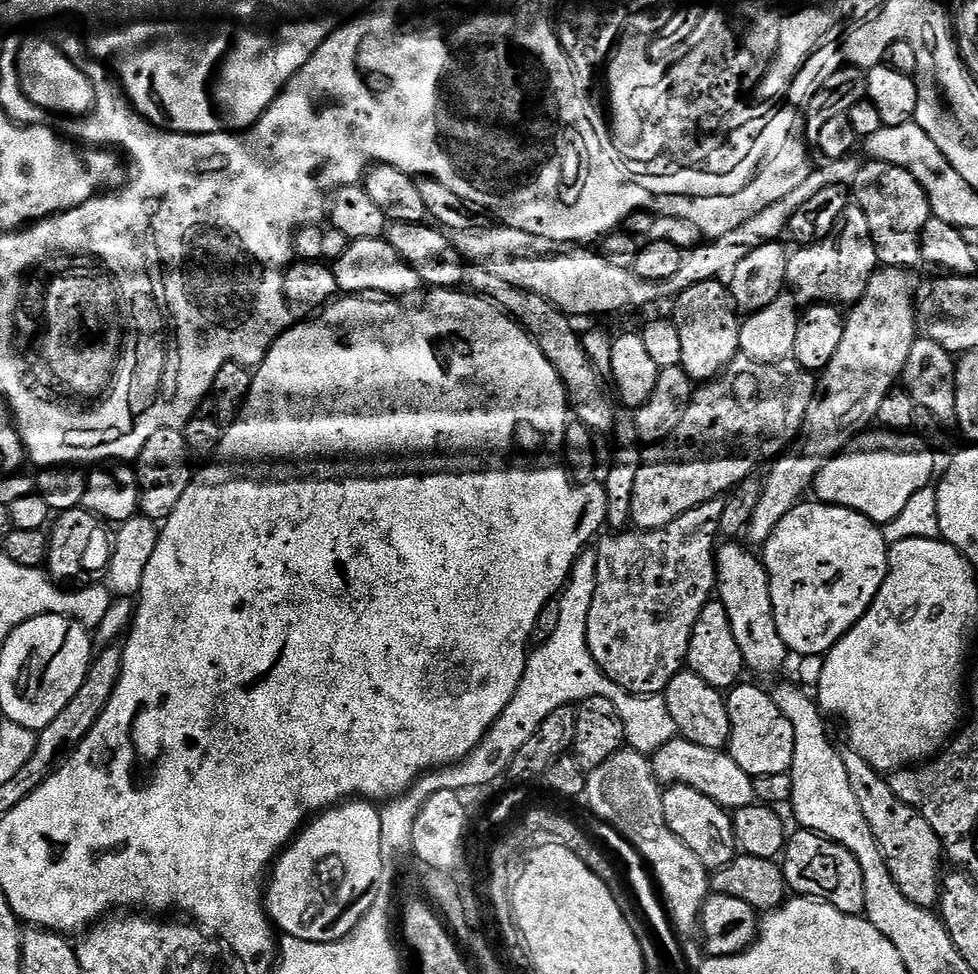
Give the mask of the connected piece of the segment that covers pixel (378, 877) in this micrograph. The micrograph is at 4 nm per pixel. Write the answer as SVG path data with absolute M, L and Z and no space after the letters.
M360 798L341 802L319 813L276 857L264 893L268 918L286 936L319 944L340 940L350 935L370 906L374 906L376 889L386 875L384 867L386 861L380 841L380 808Z

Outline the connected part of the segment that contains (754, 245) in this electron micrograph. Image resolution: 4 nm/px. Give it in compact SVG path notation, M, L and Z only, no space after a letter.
M849 154L840 160L821 163L821 168L819 165L813 170L806 178L806 182L802 182L802 186L796 187L791 194L786 194L786 198L774 202L774 206L766 206L766 210L758 210L758 214L754 214L754 218L748 219L747 222L742 222L742 226L738 226L738 230L730 230L730 234L722 234L722 238L701 242L696 247L687 249L682 258L682 266L678 266L678 271L672 277L662 278L662 282L650 282L644 278L638 278L636 272L631 268L614 266L614 262L606 262L606 258L600 255L599 251L592 249L591 252L588 249L591 247L577 246L572 242L563 244L557 240L535 236L526 230L518 230L511 226L499 226L500 228L469 226L463 231L455 233L454 248L457 248L466 259L473 260L478 267L485 268L490 275L505 280L503 282L505 285L522 288L525 292L533 292L546 298L551 304L562 309L569 318L604 316L607 312L620 312L623 308L648 308L651 304L662 303L663 300L665 302L675 300L678 294L682 294L682 290L690 290L690 286L698 286L698 282L715 280L731 273L732 268L738 266L738 262L742 262L742 258L746 258L746 254L750 254L750 250L758 250L758 246L777 243L781 239L780 235L783 237L787 233L790 218L794 218L794 210L798 210L798 206L808 202L818 190L824 190L826 186L838 184L851 185L852 179L856 177L861 166L861 161L855 160L854 157L855 155Z

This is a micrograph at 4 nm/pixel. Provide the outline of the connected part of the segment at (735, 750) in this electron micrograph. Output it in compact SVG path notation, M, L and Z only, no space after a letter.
M741 682L727 693L726 699L732 731L727 751L734 762L754 778L788 772L794 758L794 726L790 726L790 718L778 710L771 695L752 684Z

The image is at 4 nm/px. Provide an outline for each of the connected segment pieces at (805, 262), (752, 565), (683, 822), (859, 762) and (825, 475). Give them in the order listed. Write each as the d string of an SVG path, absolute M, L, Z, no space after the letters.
M855 206L842 210L840 223L827 240L797 247L788 257L787 287L801 305L834 304L851 306L866 294L870 278L878 271L876 247L870 234L866 214Z
M724 542L716 550L716 592L722 606L726 606L726 614L730 614L730 628L734 630L734 638L738 641L738 650L742 650L744 667L756 676L772 676L784 668L790 659L788 647L782 642L782 634L778 634L778 622L774 618L774 602L770 598L770 578L764 569L764 561L759 555L754 556L740 545L740 542Z
M673 784L663 789L662 810L666 810L666 826L698 854L698 862L702 862L704 867L709 870L715 870L726 866L738 855L736 846L736 835L729 809L718 806L706 794L698 794L685 784Z
M844 746L840 748L840 757L846 766L846 778L850 778L850 790L854 790L858 806L862 806L862 818L866 818L866 826L870 826L874 834L898 890L902 890L910 902L935 909L940 902L942 883L940 859L943 861L946 856L938 834L934 834L930 822L926 822L914 806L902 802L902 798L894 794L891 783L874 766L870 766L862 754L855 752L851 746Z
M865 431L859 437L860 448L845 450L825 464L816 476L814 496L816 492L815 499L822 504L853 508L855 512L861 512L875 524L883 526L902 514L906 502L910 502L918 490L933 483L937 475L936 456L931 452L932 448L916 434L872 431Z

